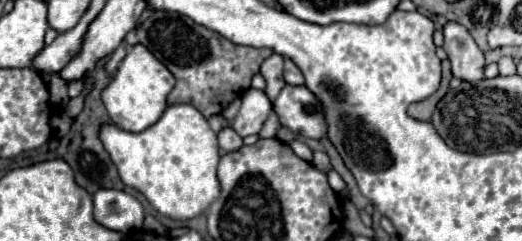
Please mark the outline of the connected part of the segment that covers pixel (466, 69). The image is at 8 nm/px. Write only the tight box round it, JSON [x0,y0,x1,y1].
[443,21,485,81]

